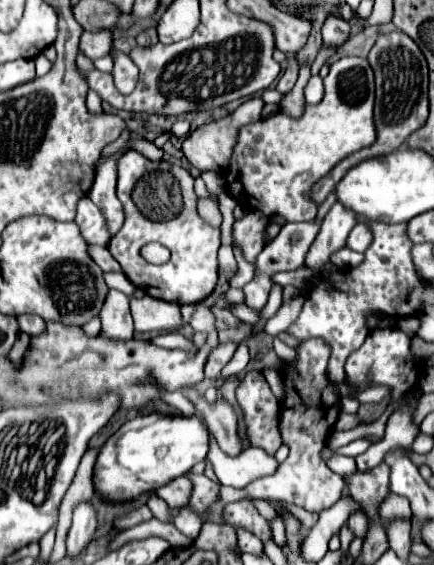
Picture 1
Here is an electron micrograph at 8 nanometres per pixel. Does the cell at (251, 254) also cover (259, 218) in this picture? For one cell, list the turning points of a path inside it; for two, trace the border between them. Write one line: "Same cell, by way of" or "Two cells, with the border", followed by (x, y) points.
Same cell, by way of (249, 249)

